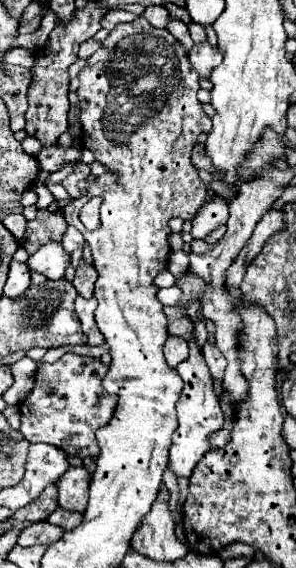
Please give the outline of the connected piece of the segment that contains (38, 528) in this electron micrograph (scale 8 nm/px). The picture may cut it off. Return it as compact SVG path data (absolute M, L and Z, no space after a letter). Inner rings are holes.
M39 521L39 523L31 523L29 527L25 527L19 533L17 545L21 545L21 547L31 547L35 543L51 545L51 543L59 541L61 537L63 537L63 529L61 527L55 527L49 521Z

